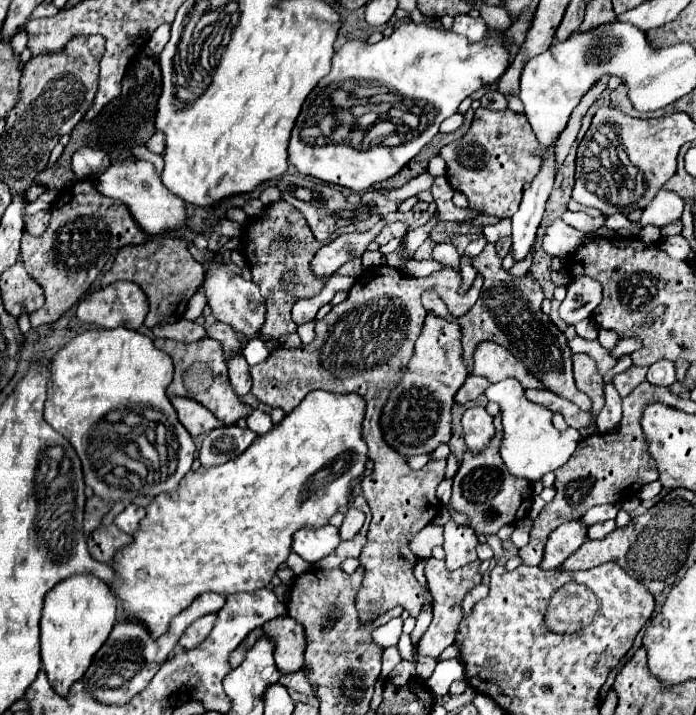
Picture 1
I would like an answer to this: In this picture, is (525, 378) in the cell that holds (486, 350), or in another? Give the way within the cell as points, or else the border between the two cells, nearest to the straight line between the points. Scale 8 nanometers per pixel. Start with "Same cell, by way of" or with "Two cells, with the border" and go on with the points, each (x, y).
Same cell, by way of (502, 372), (520, 375)

